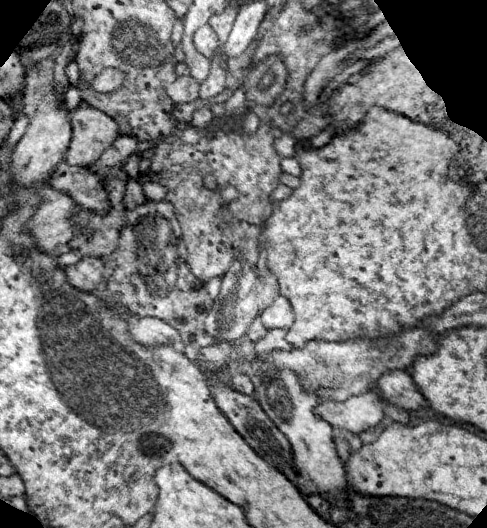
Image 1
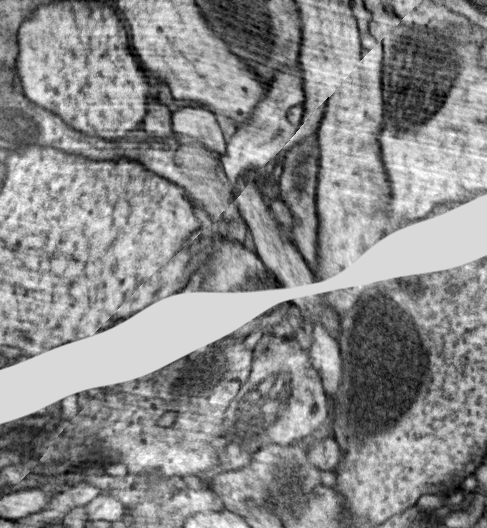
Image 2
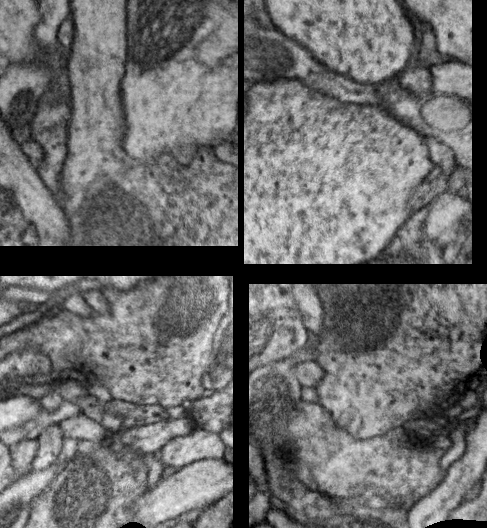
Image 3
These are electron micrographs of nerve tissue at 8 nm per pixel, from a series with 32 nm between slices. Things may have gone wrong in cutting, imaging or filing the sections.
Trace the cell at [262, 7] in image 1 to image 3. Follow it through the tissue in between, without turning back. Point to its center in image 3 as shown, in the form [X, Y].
[16, 411]

